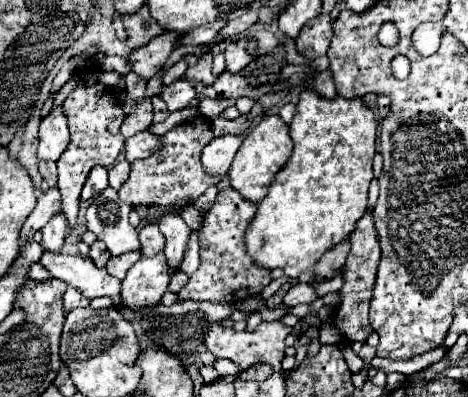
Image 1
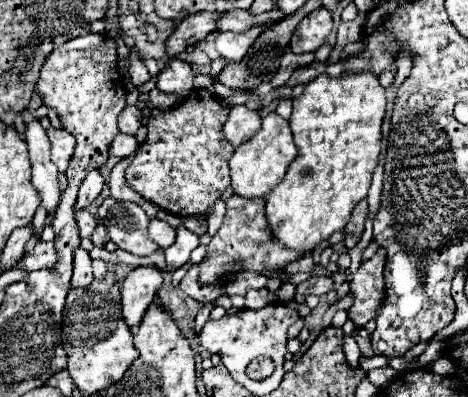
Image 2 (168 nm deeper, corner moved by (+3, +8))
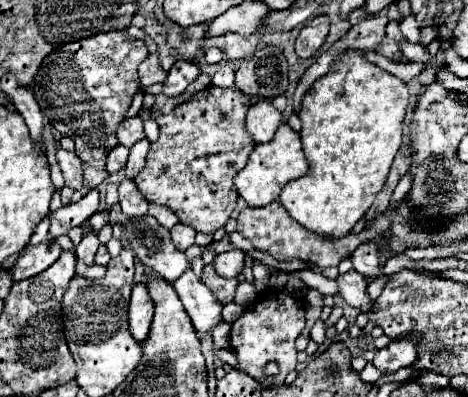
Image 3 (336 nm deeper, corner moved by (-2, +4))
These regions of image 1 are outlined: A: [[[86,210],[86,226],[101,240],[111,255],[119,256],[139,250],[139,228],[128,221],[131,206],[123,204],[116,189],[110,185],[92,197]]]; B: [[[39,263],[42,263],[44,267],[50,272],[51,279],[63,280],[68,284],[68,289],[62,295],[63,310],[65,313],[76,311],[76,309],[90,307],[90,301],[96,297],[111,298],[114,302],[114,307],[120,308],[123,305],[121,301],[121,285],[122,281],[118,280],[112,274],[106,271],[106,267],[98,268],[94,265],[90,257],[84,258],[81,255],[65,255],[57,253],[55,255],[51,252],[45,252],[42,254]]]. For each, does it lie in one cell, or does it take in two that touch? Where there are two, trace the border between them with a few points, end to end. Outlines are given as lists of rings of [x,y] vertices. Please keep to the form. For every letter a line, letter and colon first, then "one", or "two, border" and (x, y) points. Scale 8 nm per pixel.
A: one
B: two, border (69, 287), (75, 287), (90, 300)

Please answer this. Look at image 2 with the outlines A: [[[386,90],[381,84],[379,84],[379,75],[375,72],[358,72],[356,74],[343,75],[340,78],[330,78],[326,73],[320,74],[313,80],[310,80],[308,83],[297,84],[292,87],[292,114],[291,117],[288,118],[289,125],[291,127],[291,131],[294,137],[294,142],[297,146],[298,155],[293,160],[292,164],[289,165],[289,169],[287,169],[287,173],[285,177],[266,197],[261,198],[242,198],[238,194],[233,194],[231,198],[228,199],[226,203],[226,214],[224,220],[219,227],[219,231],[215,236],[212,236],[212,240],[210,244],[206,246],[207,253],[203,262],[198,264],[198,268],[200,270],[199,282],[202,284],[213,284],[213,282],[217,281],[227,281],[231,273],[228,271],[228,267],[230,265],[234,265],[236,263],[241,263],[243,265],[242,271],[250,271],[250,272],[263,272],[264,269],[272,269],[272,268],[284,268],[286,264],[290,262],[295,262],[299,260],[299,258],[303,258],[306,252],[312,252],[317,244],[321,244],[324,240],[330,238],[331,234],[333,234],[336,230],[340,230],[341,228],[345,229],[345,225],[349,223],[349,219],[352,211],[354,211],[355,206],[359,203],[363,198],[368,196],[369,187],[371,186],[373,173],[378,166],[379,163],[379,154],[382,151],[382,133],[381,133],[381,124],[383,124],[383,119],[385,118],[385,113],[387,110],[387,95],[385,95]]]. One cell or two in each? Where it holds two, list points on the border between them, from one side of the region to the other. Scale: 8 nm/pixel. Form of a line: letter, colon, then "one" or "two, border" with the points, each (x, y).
A: two, border (266, 197), (265, 217), (273, 236), (288, 247), (305, 252)

